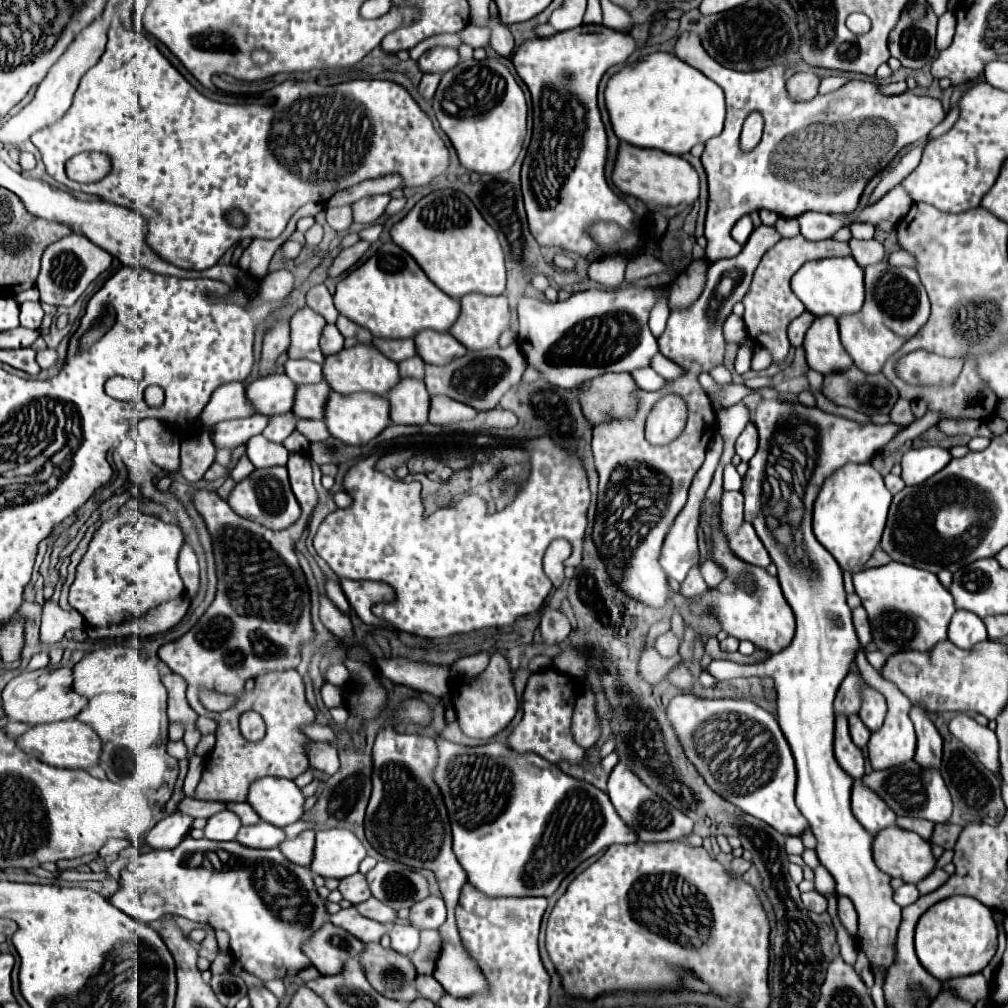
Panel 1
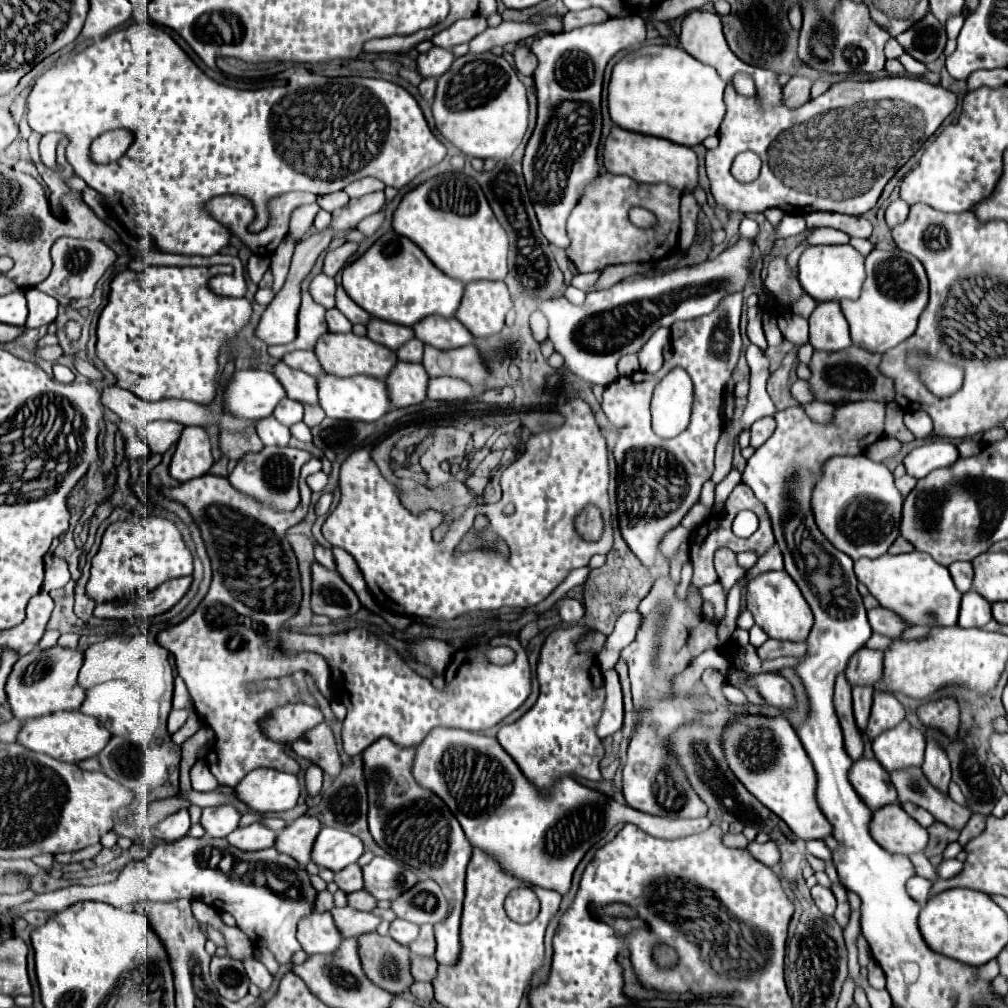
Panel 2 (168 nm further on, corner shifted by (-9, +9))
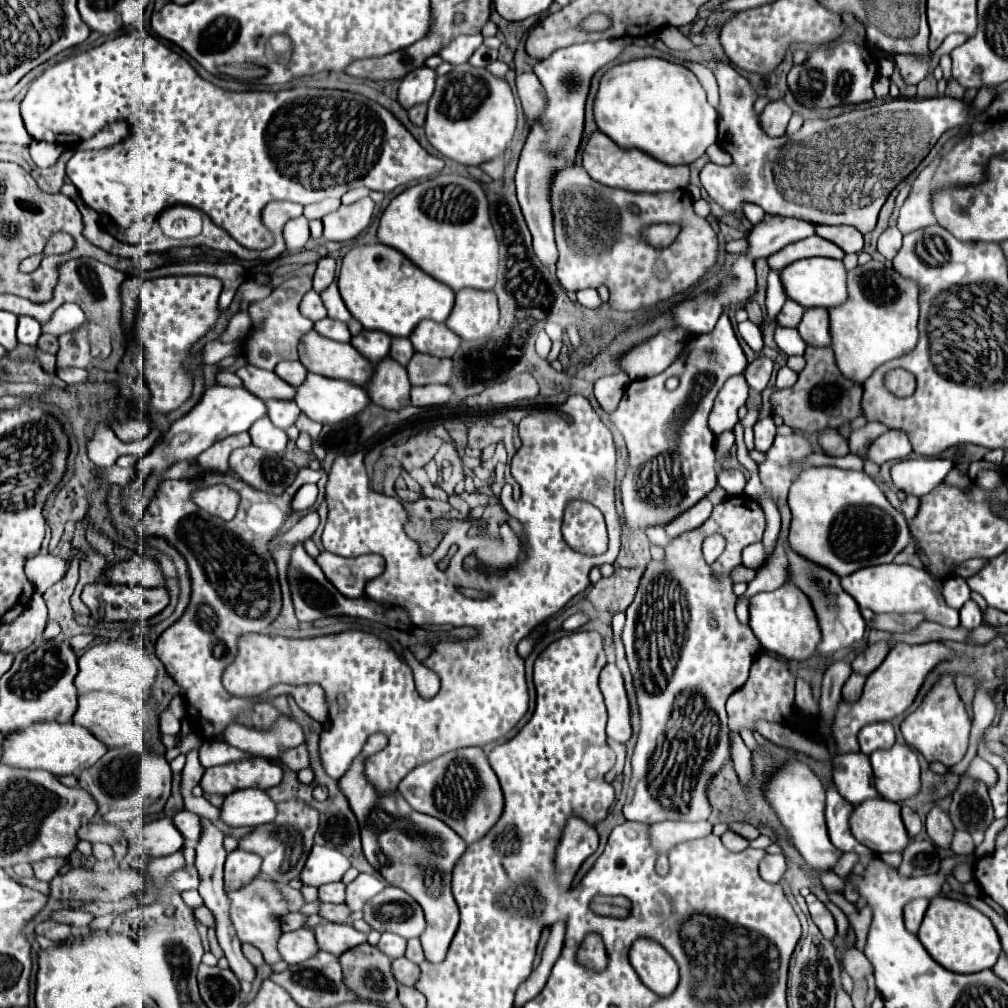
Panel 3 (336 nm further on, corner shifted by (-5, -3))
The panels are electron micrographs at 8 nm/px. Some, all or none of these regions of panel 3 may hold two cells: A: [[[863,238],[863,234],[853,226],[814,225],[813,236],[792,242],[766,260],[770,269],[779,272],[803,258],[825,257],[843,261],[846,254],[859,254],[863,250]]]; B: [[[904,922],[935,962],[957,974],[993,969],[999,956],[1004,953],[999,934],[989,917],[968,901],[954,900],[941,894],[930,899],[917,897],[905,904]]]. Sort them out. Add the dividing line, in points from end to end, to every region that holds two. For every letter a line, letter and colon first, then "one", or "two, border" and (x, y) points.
A: two, border (814, 235), (819, 235), (831, 241), (846, 253)
B: two, border (930, 899), (923, 916), (916, 933)

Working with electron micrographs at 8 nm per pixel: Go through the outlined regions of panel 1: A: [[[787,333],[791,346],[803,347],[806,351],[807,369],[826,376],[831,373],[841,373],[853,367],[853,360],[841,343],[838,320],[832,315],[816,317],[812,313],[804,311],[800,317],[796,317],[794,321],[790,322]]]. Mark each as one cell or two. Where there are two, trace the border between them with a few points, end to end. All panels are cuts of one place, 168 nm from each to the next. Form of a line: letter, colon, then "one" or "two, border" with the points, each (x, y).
A: two, border (816, 317), (805, 332), (803, 346)

